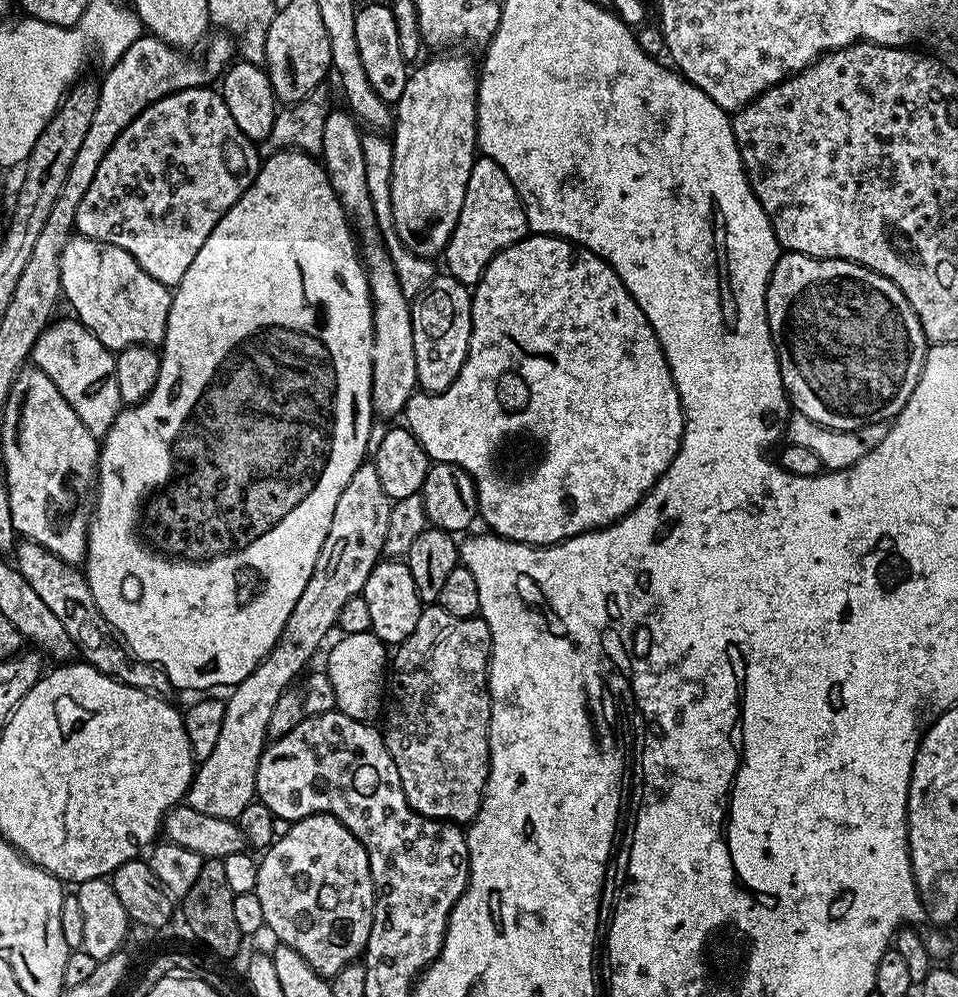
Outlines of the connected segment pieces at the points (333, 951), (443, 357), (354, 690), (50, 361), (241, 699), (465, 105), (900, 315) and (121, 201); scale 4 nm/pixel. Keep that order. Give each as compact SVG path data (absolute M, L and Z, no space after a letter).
M318 815L307 816L305 820L295 821L292 829L285 837L275 839L271 846L263 853L264 857L259 857L257 870L257 884L255 891L258 894L258 902L262 902L262 914L264 915L264 923L267 931L273 932L277 936L279 943L285 948L294 950L298 954L302 954L302 958L306 958L306 962L310 962L310 966L318 975L331 978L334 974L338 974L338 970L342 970L342 966L353 963L363 953L364 947L368 945L370 938L370 926L372 925L372 913L376 902L376 894L372 887L372 875L370 874L370 866L368 865L368 852L360 843L358 838L354 838L354 834L340 820L334 819L332 816Z
M447 274L433 275L427 288L415 297L411 305L414 357L417 362L417 385L423 391L433 394L445 392L458 378L468 357L470 334L472 333L472 292L469 285L458 282Z
M371 630L362 634L341 635L340 641L328 652L328 665L326 671L330 682L334 686L334 696L336 698L337 709L346 714L351 720L363 720L365 722L375 721L375 716L379 717L382 712L380 699L386 696L386 669L390 664L390 652L382 641Z
M59 320L49 324L32 347L31 363L42 369L50 382L62 390L62 398L66 398L74 414L82 418L82 426L86 426L90 434L102 438L112 429L116 415L122 410L115 355L111 348L102 346L95 334L79 320Z
M365 462L354 470L354 478L346 482L346 490L342 490L342 498L338 498L338 506L334 506L334 518L330 522L330 530L326 534L326 542L318 554L318 562L314 566L314 574L310 574L310 582L306 582L306 590L302 590L302 598L294 602L294 610L290 610L290 618L286 618L286 626L282 626L282 634L278 642L266 654L266 658L240 684L231 689L232 697L226 700L226 718L222 722L218 742L210 758L206 758L195 769L192 783L186 788L186 803L201 814L210 814L213 818L226 818L239 821L242 810L253 803L256 796L256 771L260 755L269 743L268 727L270 726L270 710L274 710L274 702L287 692L292 680L312 660L312 655L320 648L320 643L336 628L336 619L342 612L342 606L350 602L350 598L361 595L366 586L366 578L370 578L370 570L380 563L386 542L386 526L390 526L390 510L392 501L382 490L382 482L378 479L375 463Z
M436 56L425 62L421 68L411 69L406 90L402 90L402 98L394 105L394 131L391 133L392 153L392 181L390 182L390 198L392 199L392 221L398 230L398 238L402 238L410 251L419 256L436 258L443 253L444 247L450 242L450 234L454 234L454 226L458 222L458 214L462 214L462 198L466 198L466 182L470 182L472 163L478 155L478 141L476 139L476 85L478 83L478 68L471 64L464 56Z
M785 251L777 260L772 277L768 279L766 310L768 311L768 331L771 332L772 343L776 346L776 359L780 362L784 387L791 397L791 407L799 415L839 432L855 433L857 428L863 428L867 424L876 426L879 420L891 421L903 413L910 394L914 394L914 386L918 382L920 371L924 368L926 341L920 319L914 314L906 294L902 294L902 290L898 290L898 286L894 286L890 278L863 268L852 260L830 260L819 256L804 256L800 252Z
M205 86L175 92L173 96L162 98L146 110L142 110L142 114L138 114L138 118L134 118L134 122L130 122L130 126L122 130L122 134L116 139L114 146L106 154L106 158L102 158L102 166L98 166L98 174L94 174L94 182L90 182L90 190L86 190L86 198L82 198L78 206L75 231L81 236L89 236L92 240L101 240L126 250L138 261L142 270L150 274L150 278L169 286L175 286L180 283L186 270L190 270L190 262L194 262L198 250L202 250L202 242L210 238L214 226L218 226L218 222L230 210L230 206L234 206L234 202L238 202L238 198L242 198L244 191L252 185L261 163L262 156L257 145L250 138L246 138L242 130L238 130L238 122L234 122L230 110L226 110L226 102L215 87Z

